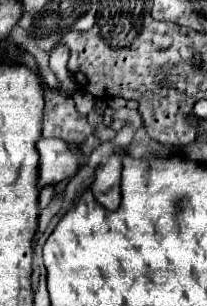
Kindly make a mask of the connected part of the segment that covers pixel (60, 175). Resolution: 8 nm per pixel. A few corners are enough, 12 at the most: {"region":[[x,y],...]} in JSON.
{"region":[[41,137],[39,189],[71,179],[81,157],[63,139]]}

